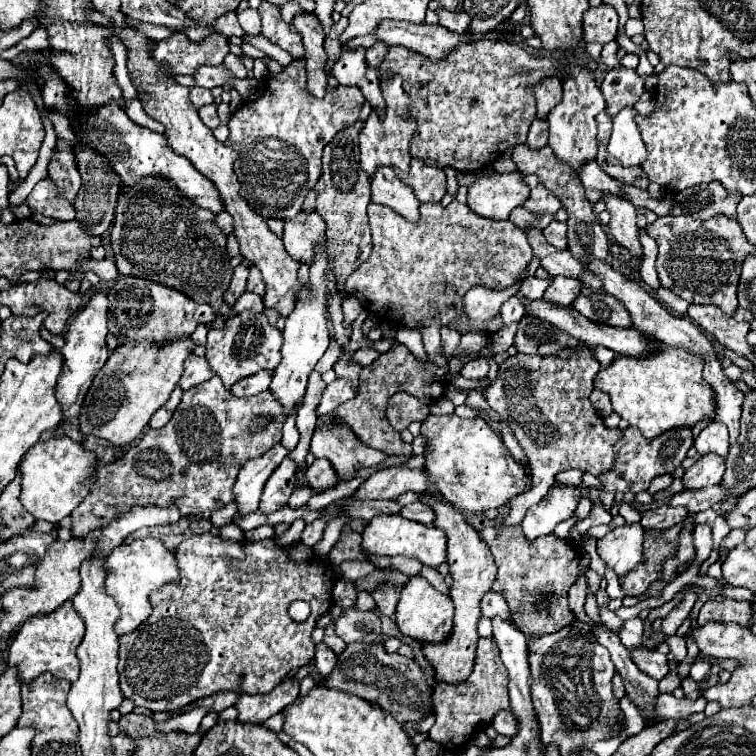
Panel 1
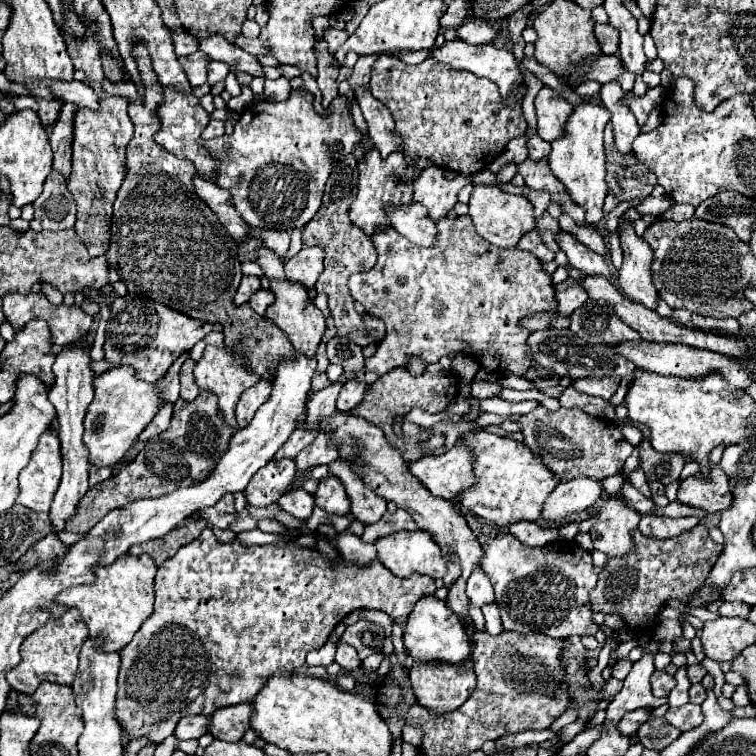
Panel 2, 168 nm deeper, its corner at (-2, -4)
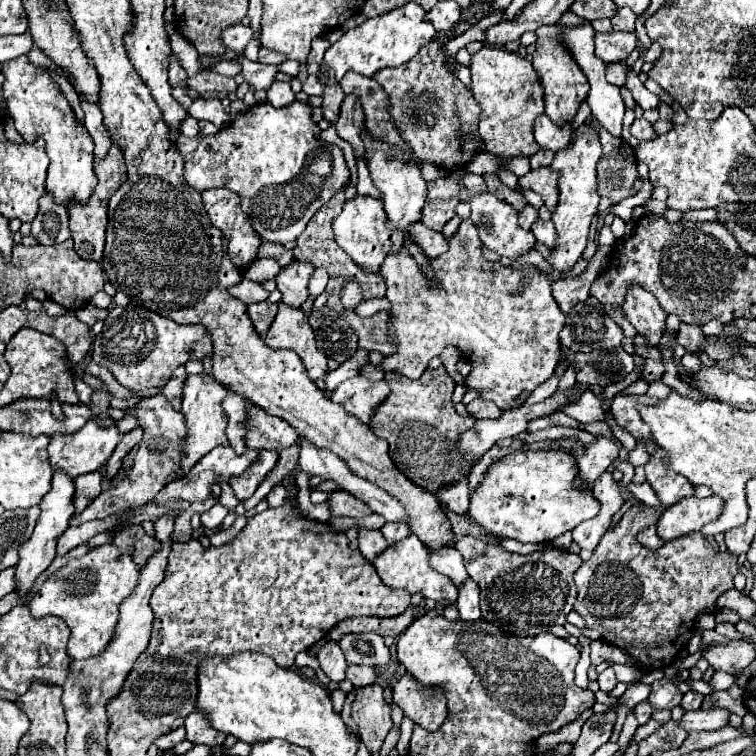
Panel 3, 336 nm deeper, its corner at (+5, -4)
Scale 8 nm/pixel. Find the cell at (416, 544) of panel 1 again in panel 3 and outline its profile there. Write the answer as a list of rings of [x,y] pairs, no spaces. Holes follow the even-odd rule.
[[[410,534],[408,538],[404,538],[396,546],[390,546],[386,552],[382,552],[374,560],[374,568],[376,568],[378,576],[380,576],[380,580],[386,586],[390,586],[392,590],[402,588],[402,590],[408,590],[408,594],[420,592],[422,598],[432,598],[442,606],[448,606],[457,600],[458,590],[454,586],[454,582],[430,568],[430,564],[428,564],[428,548],[420,542],[420,538],[416,534]]]

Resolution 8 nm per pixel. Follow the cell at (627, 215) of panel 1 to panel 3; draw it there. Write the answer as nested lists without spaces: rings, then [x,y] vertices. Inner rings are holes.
[[[632,286],[626,294],[622,310],[630,320],[630,324],[638,330],[638,334],[644,336],[650,346],[656,348],[664,334],[668,314],[658,306],[654,294],[642,290],[640,286]]]

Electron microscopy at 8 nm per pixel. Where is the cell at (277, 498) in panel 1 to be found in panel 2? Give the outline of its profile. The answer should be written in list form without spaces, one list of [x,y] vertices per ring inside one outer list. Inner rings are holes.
[[[283,458],[273,460],[267,466],[263,466],[247,484],[245,496],[247,502],[255,508],[267,508],[271,504],[277,504],[277,500],[293,490],[297,478],[297,466],[295,460]]]

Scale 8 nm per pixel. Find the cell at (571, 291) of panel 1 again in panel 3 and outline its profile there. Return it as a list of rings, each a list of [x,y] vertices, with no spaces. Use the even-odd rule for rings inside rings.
[[[600,246],[598,252],[594,254],[594,258],[588,262],[588,268],[576,276],[576,278],[562,278],[552,282],[552,296],[558,302],[560,310],[564,314],[570,312],[572,306],[576,306],[580,300],[586,300],[590,294],[590,284],[594,282],[594,278],[600,274],[600,266],[602,260],[610,254],[612,246]]]

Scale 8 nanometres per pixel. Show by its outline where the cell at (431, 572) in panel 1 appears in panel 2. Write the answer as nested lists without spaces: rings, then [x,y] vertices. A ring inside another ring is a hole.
[[[205,528],[197,540],[181,546],[181,550],[159,568],[159,572],[155,576],[155,610],[141,624],[141,628],[137,630],[133,640],[119,652],[121,654],[121,670],[119,670],[119,692],[117,692],[117,706],[115,706],[119,724],[125,726],[131,740],[139,738],[139,736],[149,736],[157,744],[157,742],[161,742],[173,734],[179,718],[189,716],[189,714],[213,714],[219,708],[249,702],[257,696],[257,692],[267,682],[267,678],[271,674],[275,674],[277,670],[283,670],[287,674],[299,672],[299,668],[305,666],[307,652],[321,648],[325,644],[325,640],[329,638],[329,632],[335,628],[335,624],[339,624],[349,612],[359,610],[359,608],[373,608],[373,610],[387,612],[393,620],[403,620],[409,616],[409,612],[413,610],[413,606],[417,604],[417,600],[421,596],[433,594],[435,590],[437,590],[435,580],[427,578],[425,574],[413,574],[413,578],[397,578],[395,574],[389,574],[389,570],[385,570],[385,566],[381,566],[381,562],[377,562],[377,560],[371,562],[369,566],[363,566],[363,568],[357,564],[349,564],[331,546],[327,536],[323,536],[319,532],[299,536],[299,538],[281,540],[277,544],[243,546],[239,540],[221,544],[221,542],[217,542],[213,530]]]

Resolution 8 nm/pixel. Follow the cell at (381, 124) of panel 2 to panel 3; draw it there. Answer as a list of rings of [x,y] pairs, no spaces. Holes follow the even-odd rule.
[[[364,134],[364,144],[366,144],[366,152],[368,152],[368,170],[372,176],[374,186],[384,194],[384,210],[388,216],[388,226],[390,230],[402,230],[404,232],[404,246],[408,254],[414,254],[418,258],[418,262],[422,262],[422,270],[426,270],[426,276],[430,280],[434,280],[434,274],[430,274],[430,266],[426,266],[426,254],[420,250],[420,246],[416,246],[414,242],[410,242],[408,238],[408,230],[414,222],[422,220],[422,206],[426,200],[426,182],[420,174],[420,168],[416,164],[406,164],[402,158],[394,158],[394,160],[386,160],[386,152],[390,150],[388,144],[384,144],[382,140],[372,138],[372,134]]]

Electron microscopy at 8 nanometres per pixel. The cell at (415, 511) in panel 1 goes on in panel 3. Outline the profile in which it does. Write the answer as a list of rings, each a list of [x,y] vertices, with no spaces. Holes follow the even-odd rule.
[[[388,522],[388,524],[384,524],[384,526],[382,526],[382,534],[384,534],[384,538],[388,540],[388,544],[392,546],[392,544],[400,542],[402,538],[406,538],[406,536],[410,534],[410,530],[408,530],[404,524]]]

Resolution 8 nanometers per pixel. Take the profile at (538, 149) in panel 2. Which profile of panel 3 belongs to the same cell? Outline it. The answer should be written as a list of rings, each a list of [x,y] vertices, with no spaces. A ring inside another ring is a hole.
[[[538,150],[538,152],[530,158],[530,166],[532,166],[532,168],[550,166],[552,160],[554,160],[554,152],[550,152],[550,150]]]

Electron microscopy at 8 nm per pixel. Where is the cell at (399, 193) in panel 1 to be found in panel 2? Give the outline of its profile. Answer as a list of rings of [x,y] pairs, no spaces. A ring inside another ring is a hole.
[[[411,202],[409,206],[393,206],[393,210],[389,210],[389,222],[417,246],[431,246],[437,234],[435,222],[419,202]]]

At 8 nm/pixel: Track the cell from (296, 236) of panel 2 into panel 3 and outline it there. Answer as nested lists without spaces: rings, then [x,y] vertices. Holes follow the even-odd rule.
[[[260,258],[253,262],[243,273],[243,277],[259,283],[274,279],[280,265],[272,258]]]

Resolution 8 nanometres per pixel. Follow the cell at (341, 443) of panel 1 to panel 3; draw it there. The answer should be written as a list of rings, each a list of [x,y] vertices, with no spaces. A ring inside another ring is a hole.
[[[360,528],[360,538],[358,538],[358,542],[360,542],[360,552],[362,552],[362,556],[366,558],[366,560],[370,560],[370,562],[374,562],[374,558],[378,556],[378,554],[382,554],[382,550],[386,550],[388,548],[388,542],[384,540],[384,536],[380,534],[380,530],[366,530],[366,528]]]

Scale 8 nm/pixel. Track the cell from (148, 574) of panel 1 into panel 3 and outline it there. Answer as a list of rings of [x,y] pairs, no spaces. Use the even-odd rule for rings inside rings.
[[[114,544],[92,548],[86,556],[70,560],[66,566],[58,568],[36,592],[30,600],[28,608],[34,618],[58,616],[70,628],[68,656],[72,660],[98,656],[106,650],[110,642],[116,622],[118,622],[118,606],[124,598],[128,598],[138,580],[138,566],[130,556],[122,554]]]

